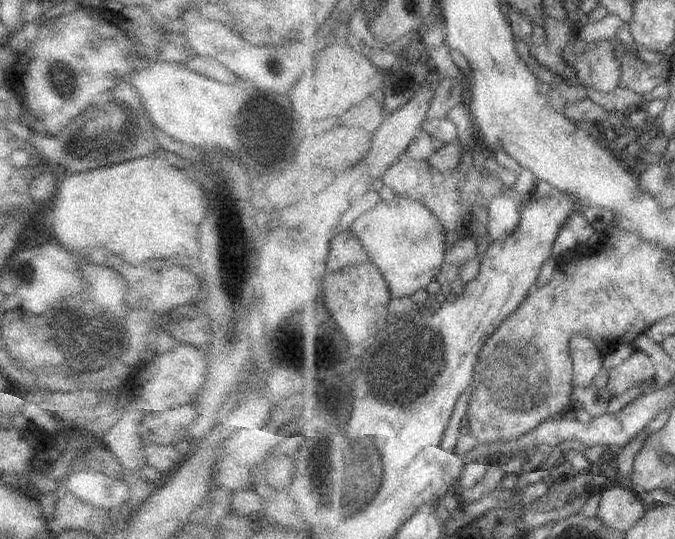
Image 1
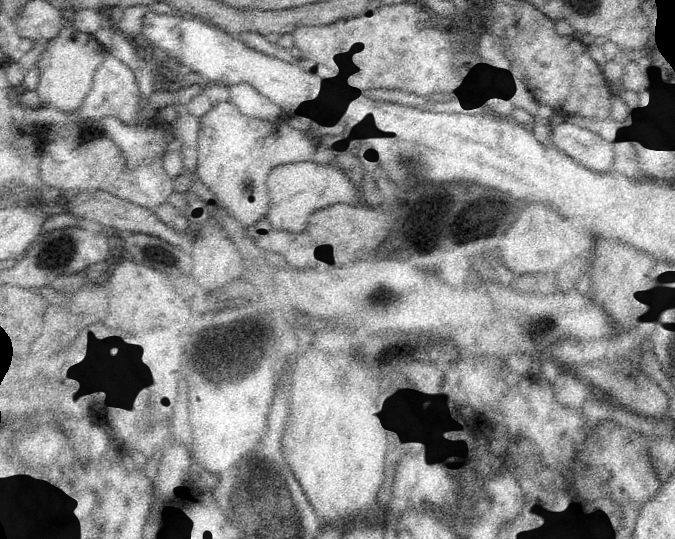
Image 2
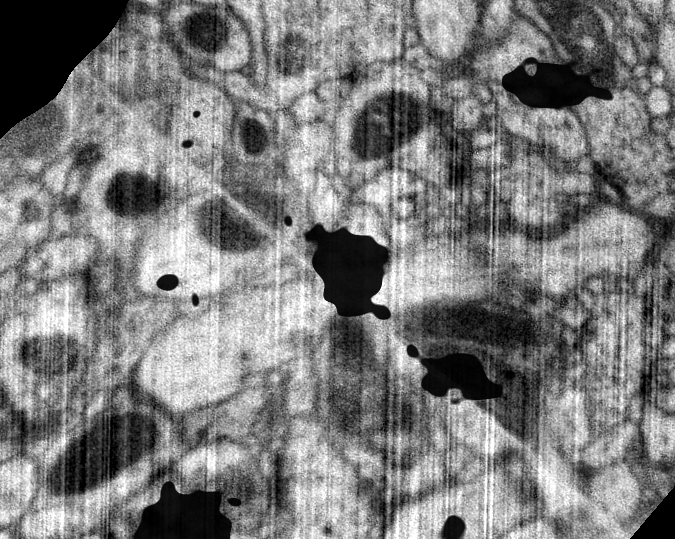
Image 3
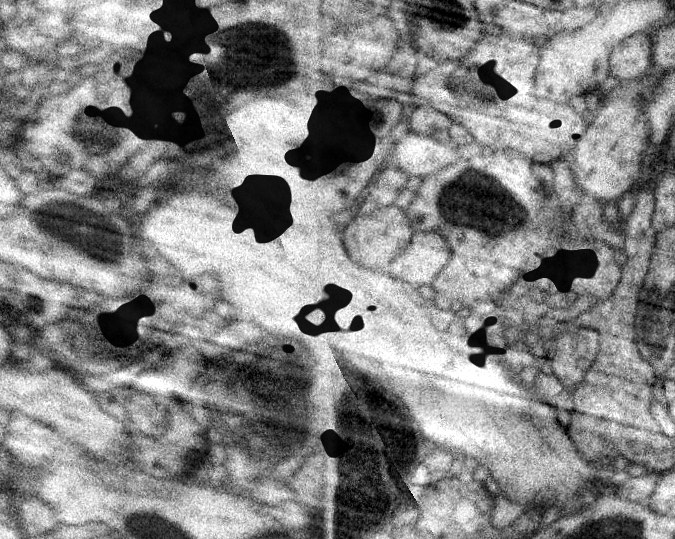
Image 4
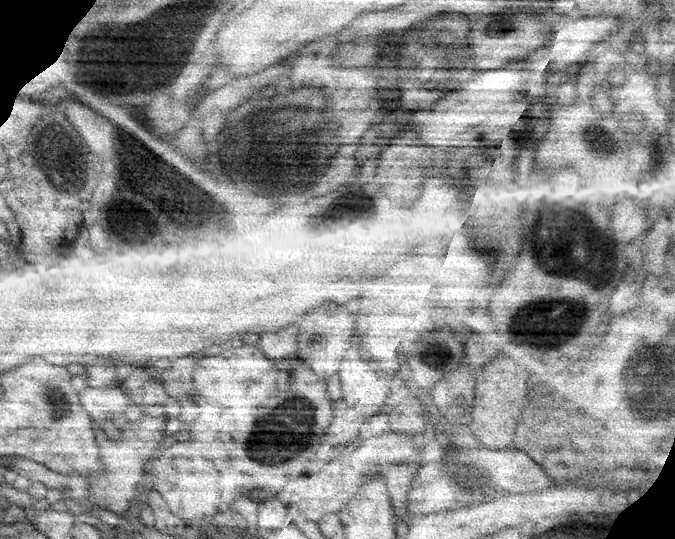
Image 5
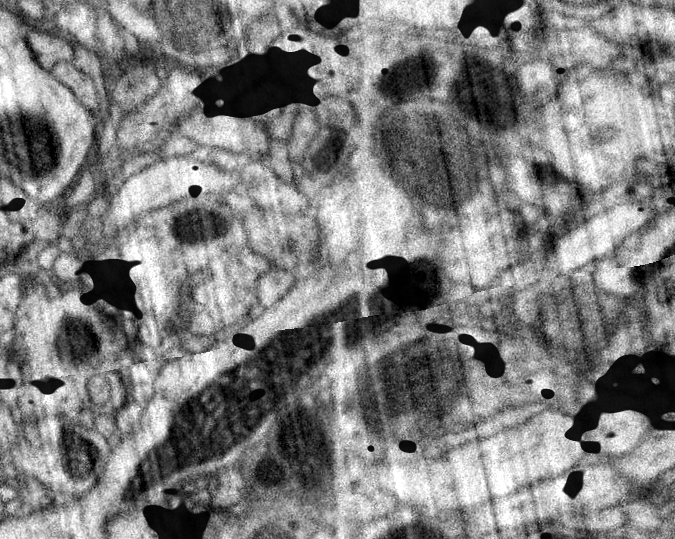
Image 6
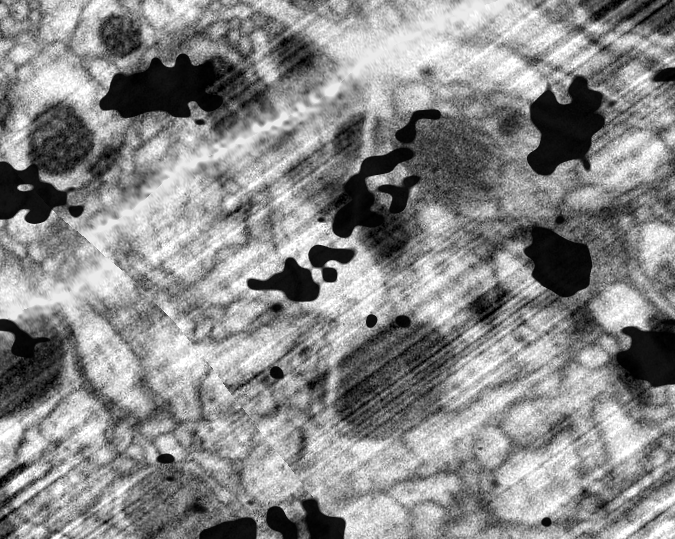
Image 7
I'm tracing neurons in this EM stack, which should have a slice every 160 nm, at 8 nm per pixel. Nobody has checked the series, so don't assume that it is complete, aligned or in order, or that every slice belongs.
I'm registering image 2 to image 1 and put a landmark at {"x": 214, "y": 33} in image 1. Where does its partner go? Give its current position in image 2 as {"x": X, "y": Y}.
{"x": 141, "y": 436}

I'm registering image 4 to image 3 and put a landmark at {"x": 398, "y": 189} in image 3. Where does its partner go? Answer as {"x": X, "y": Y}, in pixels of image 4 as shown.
{"x": 431, "y": 248}

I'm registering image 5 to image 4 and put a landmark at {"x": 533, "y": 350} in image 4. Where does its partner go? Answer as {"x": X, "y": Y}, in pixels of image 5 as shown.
{"x": 140, "y": 390}

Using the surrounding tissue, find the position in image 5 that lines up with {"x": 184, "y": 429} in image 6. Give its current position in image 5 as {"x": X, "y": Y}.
{"x": 128, "y": 303}

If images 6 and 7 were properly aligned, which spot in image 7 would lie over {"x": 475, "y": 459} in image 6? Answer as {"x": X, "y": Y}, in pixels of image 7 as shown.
{"x": 512, "y": 90}

